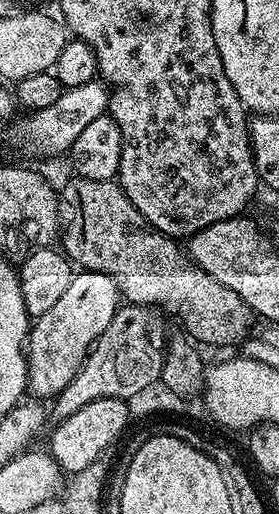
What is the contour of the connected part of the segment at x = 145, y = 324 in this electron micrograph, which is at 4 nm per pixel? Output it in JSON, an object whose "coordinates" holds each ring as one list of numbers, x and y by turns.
{"coordinates":[[119,305,118,311,112,316,112,324,108,324,108,328,104,328,101,336,94,341,94,347,88,352,74,379,56,395,54,410,52,406,53,417,55,414,55,419,61,420,72,416,72,412,80,412,80,408,84,408,84,404,92,404,92,400,129,400,136,392,143,391,148,384,160,379,168,347,166,322,161,316,150,305]]}

